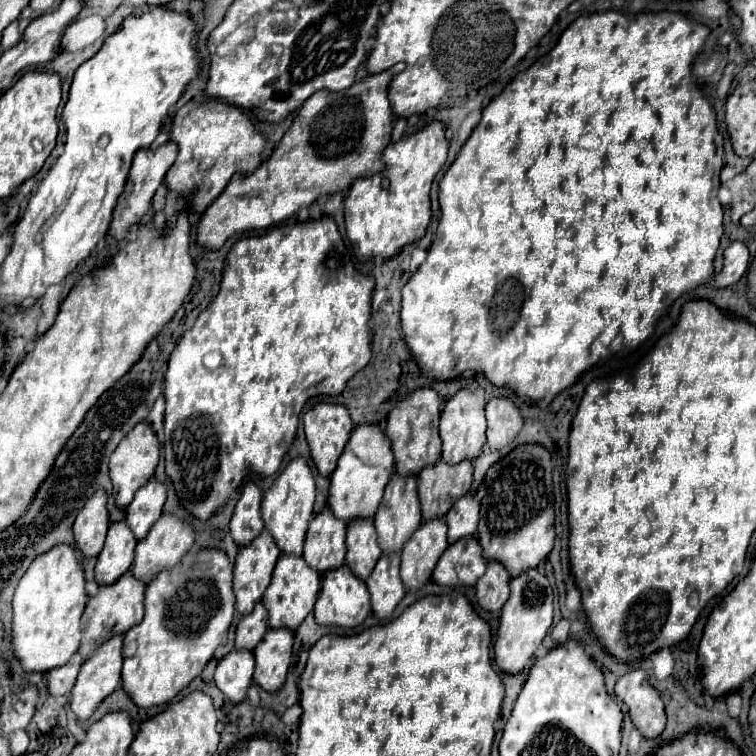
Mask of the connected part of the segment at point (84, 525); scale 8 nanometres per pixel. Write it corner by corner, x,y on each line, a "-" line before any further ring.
97,491
89,503
81,509
81,515
77,515
73,523
73,535
77,549
87,557
97,557
103,549
107,529
109,529
109,517
107,517
107,497
103,491

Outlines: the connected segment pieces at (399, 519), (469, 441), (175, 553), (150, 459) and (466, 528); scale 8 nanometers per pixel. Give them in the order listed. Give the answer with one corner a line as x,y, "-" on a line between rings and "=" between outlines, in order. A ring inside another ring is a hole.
395,473
391,475
391,481
385,489
385,495
381,499
381,505
373,517
375,529
377,529
377,541
383,551
383,555
399,553
403,545
411,539
411,535
417,531
421,525
421,509
419,509
419,495
417,495
417,479
411,477
397,477
=
461,389
455,397
451,397
441,413
441,441
443,441
443,461
445,463
461,463
475,461
481,455
485,445
485,395
483,389
=
161,515
161,519
153,525
149,535
137,543
131,573
137,579
141,579
143,583
151,583
161,571
173,569
183,559
183,555
189,551
193,541
195,541
195,533
193,533
193,529
189,525
185,525
183,521
179,521
173,515
=
139,423
117,445
117,451
113,451
111,461
109,461
109,477
111,477
111,483
113,483
113,497
115,497
117,509
127,509
129,503
133,501
135,491
139,487
143,487
153,477
157,463
159,463
159,453
161,453
159,441
157,441
157,435
155,435
155,431
151,429
149,423
=
473,495
461,497
453,505
453,509
445,517
445,521
449,525
449,543
455,543
463,537
475,535
477,523
479,523
479,503
477,503
477,499

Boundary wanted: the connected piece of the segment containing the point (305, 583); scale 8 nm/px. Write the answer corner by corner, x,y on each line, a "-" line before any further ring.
281,555
273,571
271,585
263,595
263,605
269,613
269,619
267,619
269,627
271,629
285,627
295,631
303,623
303,619
313,611
319,589
321,589
321,575
317,571
313,571
301,557

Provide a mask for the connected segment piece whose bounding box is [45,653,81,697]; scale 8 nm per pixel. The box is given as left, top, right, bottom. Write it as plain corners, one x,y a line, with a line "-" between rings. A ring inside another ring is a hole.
75,653
63,667
57,667
57,669
49,671
45,675
49,693
55,695
55,697
61,697
61,695
71,693
71,689
73,689
73,685
77,681
79,669
81,669
81,655

